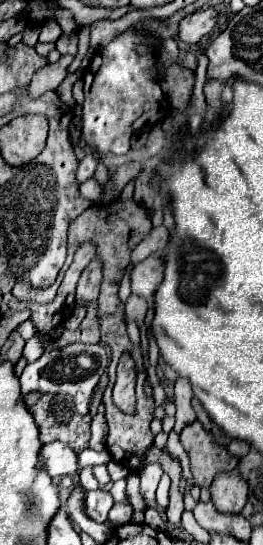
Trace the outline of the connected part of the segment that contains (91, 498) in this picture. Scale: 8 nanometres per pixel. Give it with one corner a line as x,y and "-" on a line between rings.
95,489
95,491
87,491
87,497
85,497
85,505
87,505
87,515
93,519
93,521
107,521
107,513
109,509
113,507
113,497
109,491
103,491
103,489

